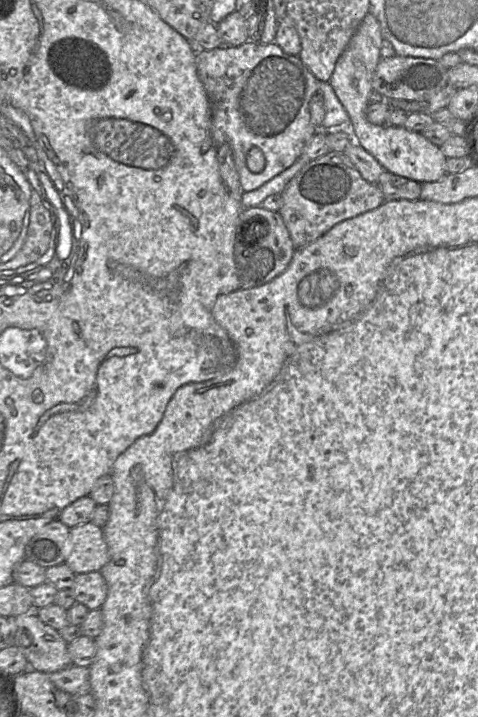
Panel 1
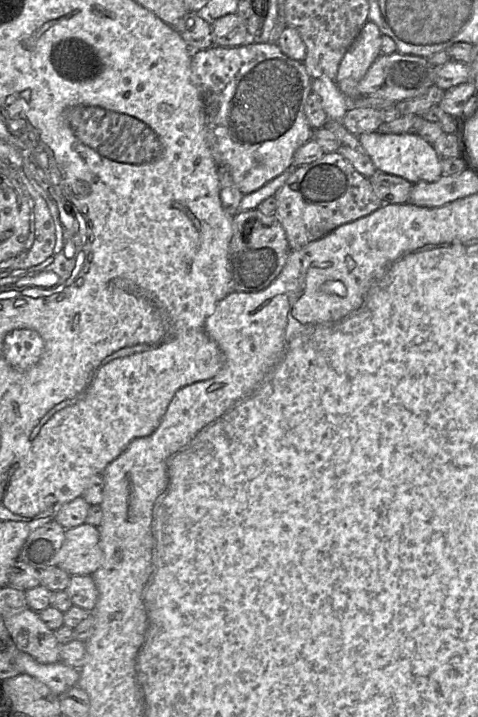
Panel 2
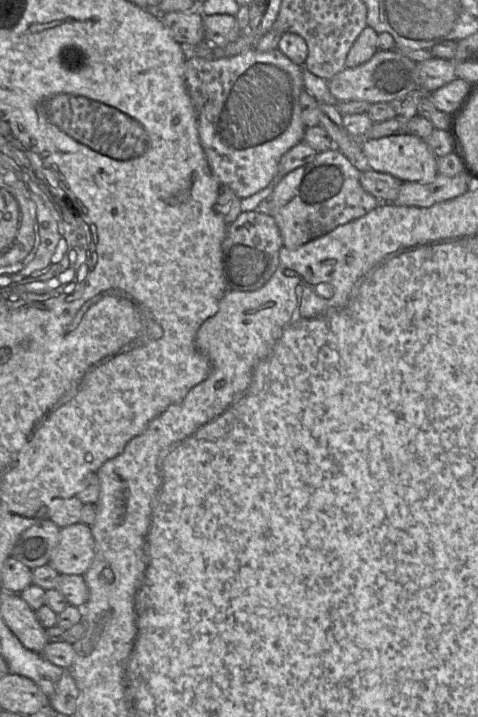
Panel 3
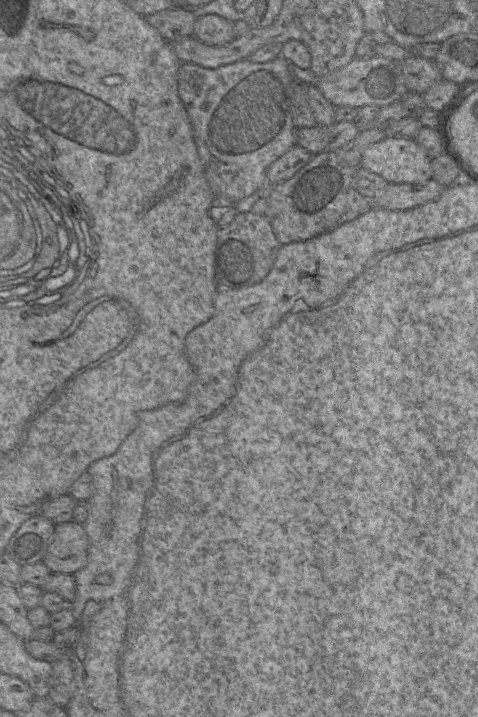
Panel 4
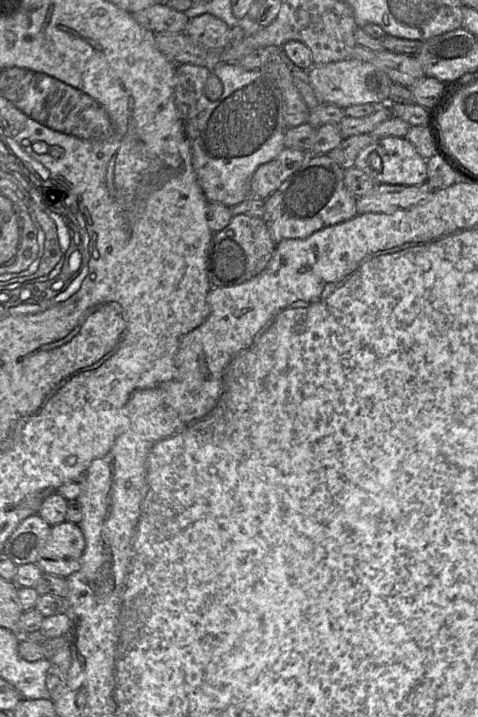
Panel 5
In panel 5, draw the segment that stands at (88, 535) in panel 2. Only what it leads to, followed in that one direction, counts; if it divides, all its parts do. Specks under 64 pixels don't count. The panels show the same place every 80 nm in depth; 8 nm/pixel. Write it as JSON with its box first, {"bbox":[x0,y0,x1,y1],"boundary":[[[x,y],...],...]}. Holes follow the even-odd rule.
{"bbox":[37,520,85,578],"boundary":[[[66,520],[51,527],[37,564],[44,573],[68,578],[79,570],[85,547],[80,526]]]}

